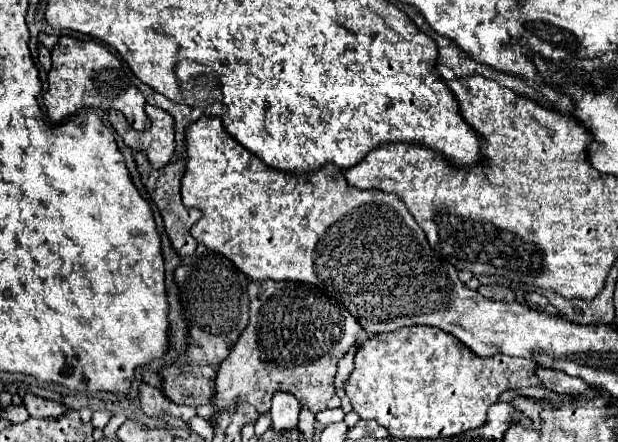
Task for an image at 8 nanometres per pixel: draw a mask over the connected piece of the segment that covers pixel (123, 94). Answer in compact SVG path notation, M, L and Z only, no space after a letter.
M60 37L52 49L52 69L48 73L48 91L44 93L44 107L50 123L60 123L80 109L118 109L128 117L128 123L144 131L148 117L144 113L144 97L136 85L126 77L122 61L94 39Z

